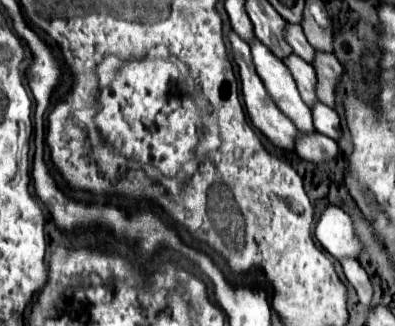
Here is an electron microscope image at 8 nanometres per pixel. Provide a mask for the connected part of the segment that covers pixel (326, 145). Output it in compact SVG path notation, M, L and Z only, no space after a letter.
M314 131L314 133L300 133L296 139L296 153L312 163L326 163L338 155L338 145L334 139Z

